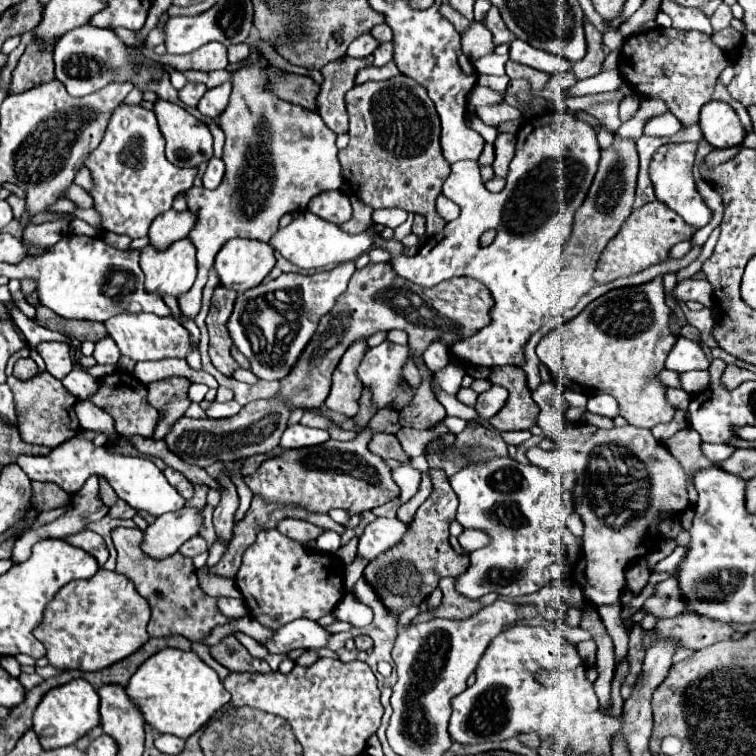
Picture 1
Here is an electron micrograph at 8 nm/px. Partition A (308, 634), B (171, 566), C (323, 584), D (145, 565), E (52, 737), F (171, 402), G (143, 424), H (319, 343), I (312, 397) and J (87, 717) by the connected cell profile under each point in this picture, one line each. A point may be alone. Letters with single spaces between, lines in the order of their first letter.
A
B D
C
E J
F
G
H I

